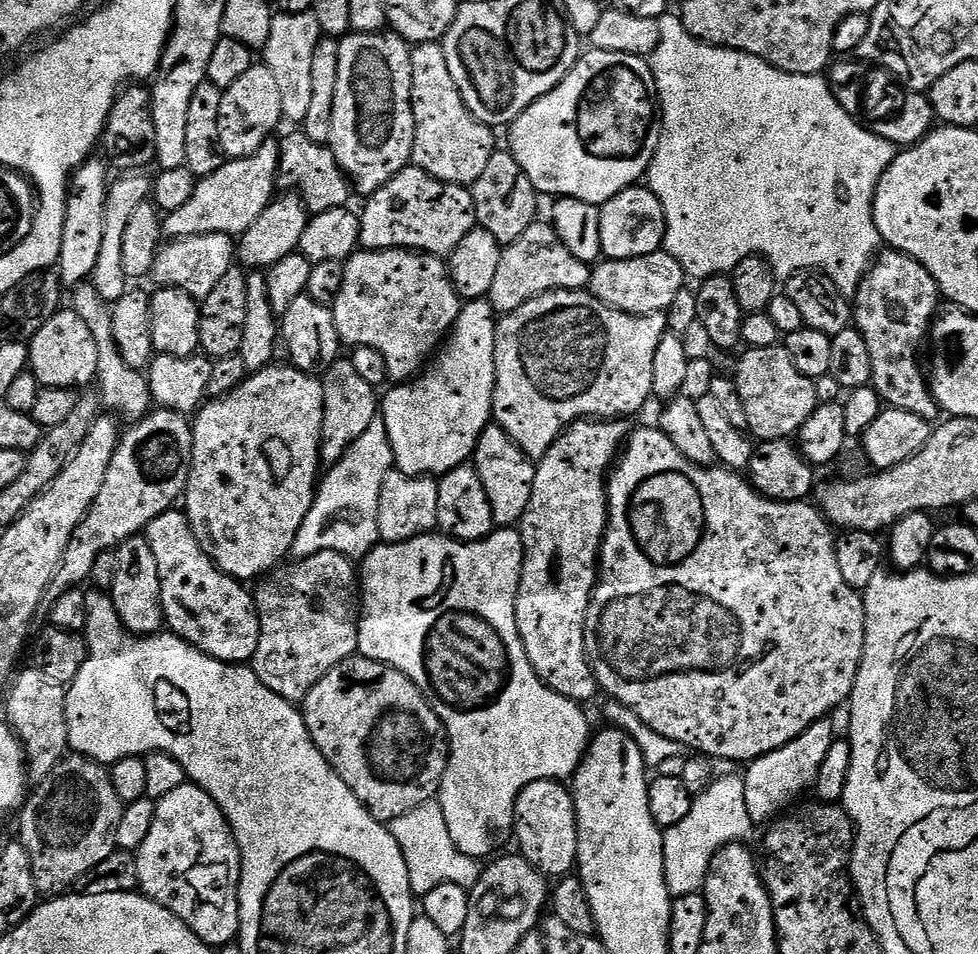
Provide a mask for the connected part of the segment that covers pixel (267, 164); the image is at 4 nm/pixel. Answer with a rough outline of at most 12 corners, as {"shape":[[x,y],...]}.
{"shape":[[277,145],[203,177],[163,235],[239,237],[273,199]]}

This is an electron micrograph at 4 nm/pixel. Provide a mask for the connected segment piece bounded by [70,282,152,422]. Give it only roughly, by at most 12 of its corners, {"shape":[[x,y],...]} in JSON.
{"shape":[[90,282],[71,309],[98,346],[101,407],[128,422],[148,414],[147,377],[126,366],[111,311]]}

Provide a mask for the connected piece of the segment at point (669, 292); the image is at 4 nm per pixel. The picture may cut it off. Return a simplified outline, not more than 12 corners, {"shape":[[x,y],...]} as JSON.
{"shape":[[669,252],[592,268],[590,291],[631,316],[667,313],[685,291]]}

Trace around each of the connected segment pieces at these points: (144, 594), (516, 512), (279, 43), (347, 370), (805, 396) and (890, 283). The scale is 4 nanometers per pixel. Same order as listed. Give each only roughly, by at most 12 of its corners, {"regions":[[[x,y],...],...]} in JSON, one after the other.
{"regions":[[[143,535],[115,549],[110,602],[133,636],[165,627],[160,575]],[[498,427],[476,440],[474,467],[492,523],[516,526],[536,464]],[[311,10],[271,17],[262,64],[284,120],[303,125],[321,39]],[[348,358],[323,373],[320,462],[378,419],[378,392]],[[782,346],[736,368],[743,423],[760,442],[795,437],[815,383]],[[914,257],[873,259],[851,301],[887,407],[941,411],[920,369],[942,293]]]}

